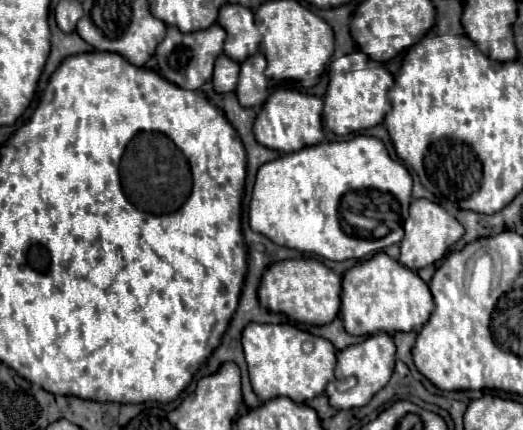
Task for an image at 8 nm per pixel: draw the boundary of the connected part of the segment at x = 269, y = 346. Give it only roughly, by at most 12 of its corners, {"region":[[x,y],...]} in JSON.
{"region":[[289,324],[241,336],[261,402],[325,392],[335,348]]}

